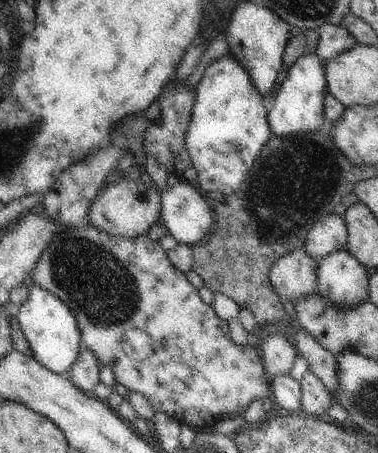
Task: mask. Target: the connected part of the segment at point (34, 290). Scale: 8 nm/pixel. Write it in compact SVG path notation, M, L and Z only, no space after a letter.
M30 284L29 289L27 302L18 310L18 322L35 353L35 360L54 373L65 375L81 351L80 326L71 309L58 296L35 284Z

